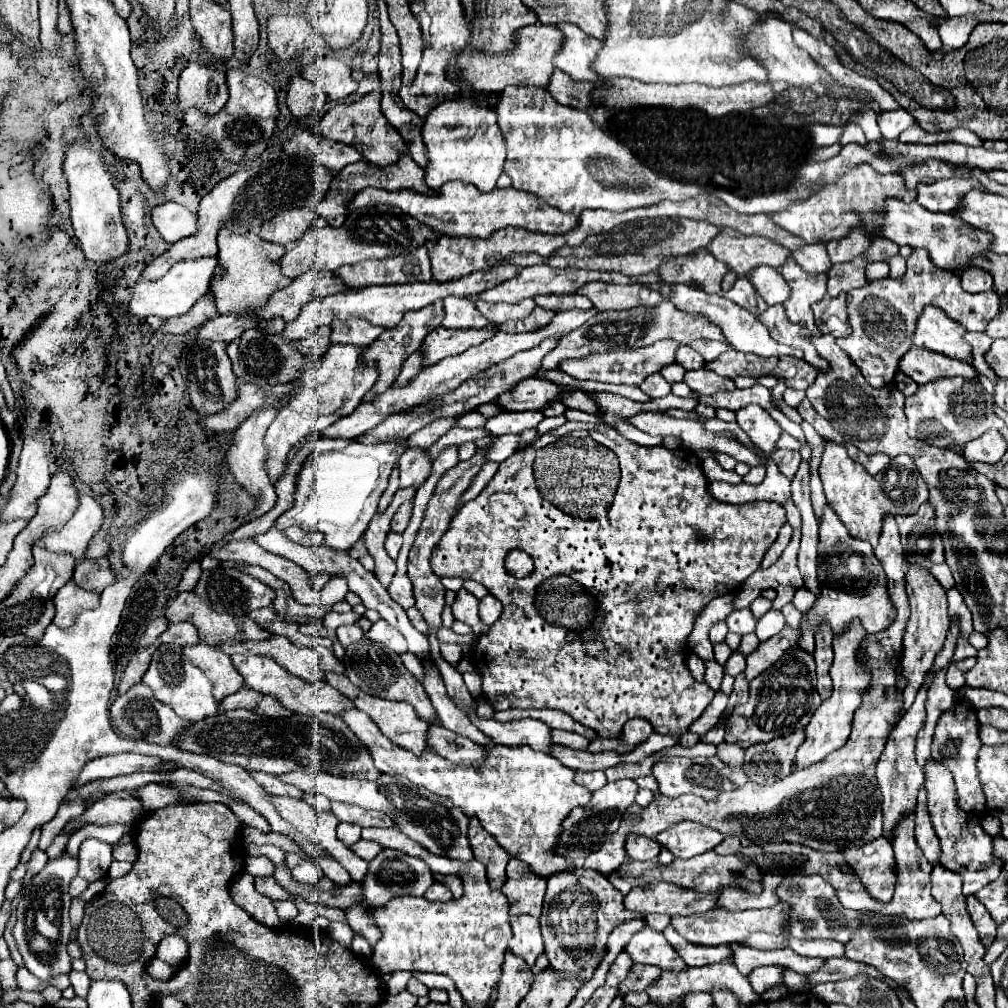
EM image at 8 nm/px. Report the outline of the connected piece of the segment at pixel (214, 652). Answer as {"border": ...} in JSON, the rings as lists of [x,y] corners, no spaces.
{"border":[[[196,643],[196,645],[186,645],[184,655],[212,679],[214,697],[218,701],[222,701],[224,697],[228,697],[230,693],[238,691],[244,685],[242,677],[232,667],[230,657],[224,655],[222,651],[204,643]]]}

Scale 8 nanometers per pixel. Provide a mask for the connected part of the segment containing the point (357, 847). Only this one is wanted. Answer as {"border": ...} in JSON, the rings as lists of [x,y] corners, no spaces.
{"border":[[[356,841],[352,847],[350,847],[358,857],[362,857],[364,861],[372,861],[374,855],[378,851],[382,851],[382,845],[378,843],[366,843],[366,841]]]}

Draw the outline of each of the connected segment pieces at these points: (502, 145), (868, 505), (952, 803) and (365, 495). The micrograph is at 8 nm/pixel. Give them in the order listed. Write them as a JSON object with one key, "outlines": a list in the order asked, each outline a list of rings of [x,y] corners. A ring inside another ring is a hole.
{"outlines":[[[[468,93],[438,103],[422,125],[422,141],[428,147],[430,159],[426,167],[426,185],[438,189],[448,181],[462,181],[482,191],[492,191],[506,159],[506,139],[496,119],[498,113],[494,107],[478,105]]],[[[824,439],[824,451],[822,451],[818,471],[820,471],[828,505],[836,511],[836,515],[840,517],[840,521],[844,523],[844,527],[854,539],[868,541],[872,547],[878,545],[882,513],[912,515],[928,499],[928,487],[910,455],[894,457],[886,469],[882,469],[876,477],[872,477],[864,469],[864,465],[856,463],[848,455],[844,445]]],[[[930,757],[924,765],[924,773],[926,773],[924,789],[928,791],[930,819],[932,819],[932,825],[938,833],[938,839],[942,845],[940,865],[944,865],[950,871],[960,873],[964,879],[964,895],[974,895],[986,883],[994,881],[1002,873],[1004,861],[994,855],[994,839],[982,829],[980,817],[972,817],[970,813],[964,813],[958,807],[954,779],[952,779],[952,773],[948,771],[948,767],[944,767],[942,761],[936,761]]],[[[350,443],[340,451],[324,451],[312,455],[314,461],[314,487],[300,513],[294,515],[294,523],[306,531],[324,533],[324,543],[334,551],[348,551],[366,531],[378,501],[388,485],[390,471],[402,455],[400,443],[382,445],[358,445]]]]}

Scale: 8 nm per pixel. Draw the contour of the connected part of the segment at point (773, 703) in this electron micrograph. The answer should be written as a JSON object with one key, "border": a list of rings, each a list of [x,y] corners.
{"border":[[[800,645],[788,649],[770,669],[760,673],[750,681],[748,703],[736,707],[732,715],[724,721],[726,743],[736,743],[740,747],[750,747],[754,743],[772,741],[774,737],[794,733],[808,725],[810,713],[822,703],[818,691],[814,689],[814,659],[812,653]]]}

